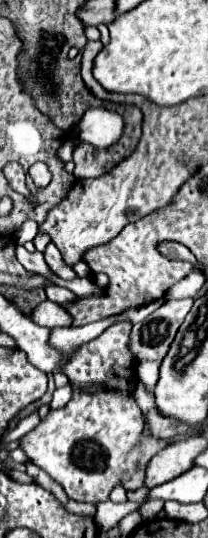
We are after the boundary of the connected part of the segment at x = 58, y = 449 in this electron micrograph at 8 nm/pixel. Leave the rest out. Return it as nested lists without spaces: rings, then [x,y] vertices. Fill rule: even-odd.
[[[116,323],[92,343],[82,345],[80,349],[76,349],[76,353],[72,353],[72,357],[68,357],[68,365],[64,365],[64,375],[72,383],[72,399],[66,407],[50,411],[36,429],[20,439],[20,447],[26,451],[28,461],[44,469],[66,491],[66,495],[75,501],[92,504],[106,501],[116,485],[122,485],[126,491],[136,491],[144,487],[148,461],[170,443],[164,439],[144,437],[144,419],[134,399],[134,387],[138,379],[134,373],[134,355],[128,349],[130,327],[130,323]],[[90,385],[98,385],[102,391],[86,393],[86,387]]]

